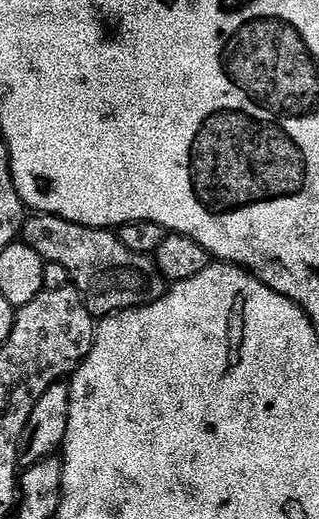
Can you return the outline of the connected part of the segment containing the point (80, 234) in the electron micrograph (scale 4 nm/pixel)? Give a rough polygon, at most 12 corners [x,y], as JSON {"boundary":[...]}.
{"boundary":[[25,217],[22,240],[62,264],[93,316],[166,293],[155,257],[111,229]]}

